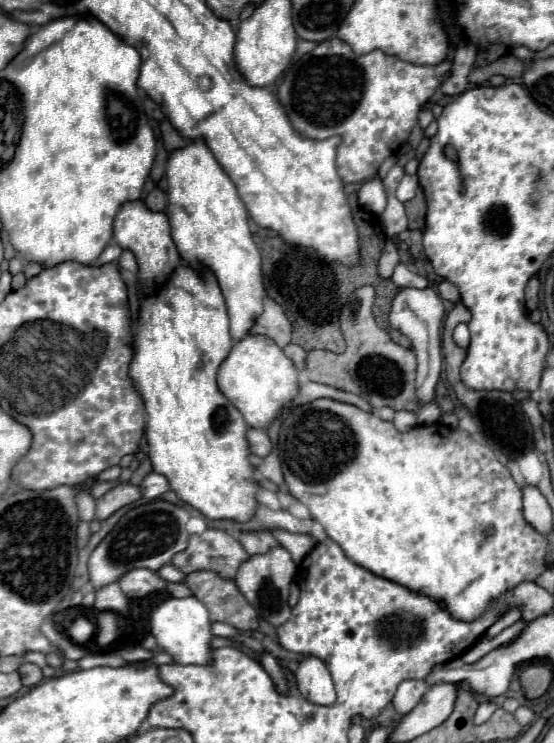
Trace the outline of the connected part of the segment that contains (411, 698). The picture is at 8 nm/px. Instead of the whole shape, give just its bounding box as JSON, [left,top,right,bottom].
[393,680,429,714]

